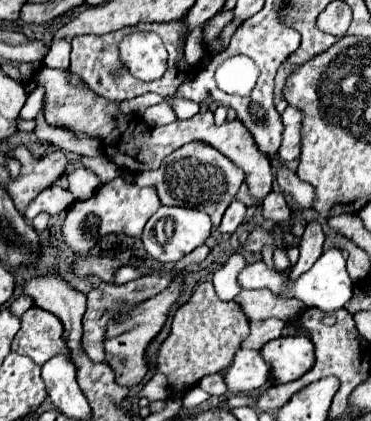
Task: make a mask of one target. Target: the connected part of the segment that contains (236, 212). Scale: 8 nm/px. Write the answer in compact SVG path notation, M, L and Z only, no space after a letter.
M233 200L231 206L229 206L229 210L223 214L223 220L221 220L221 224L219 224L219 232L221 232L221 234L233 234L233 232L237 230L237 226L243 224L243 220L245 220L245 210L247 210L247 208L245 208L243 202Z

